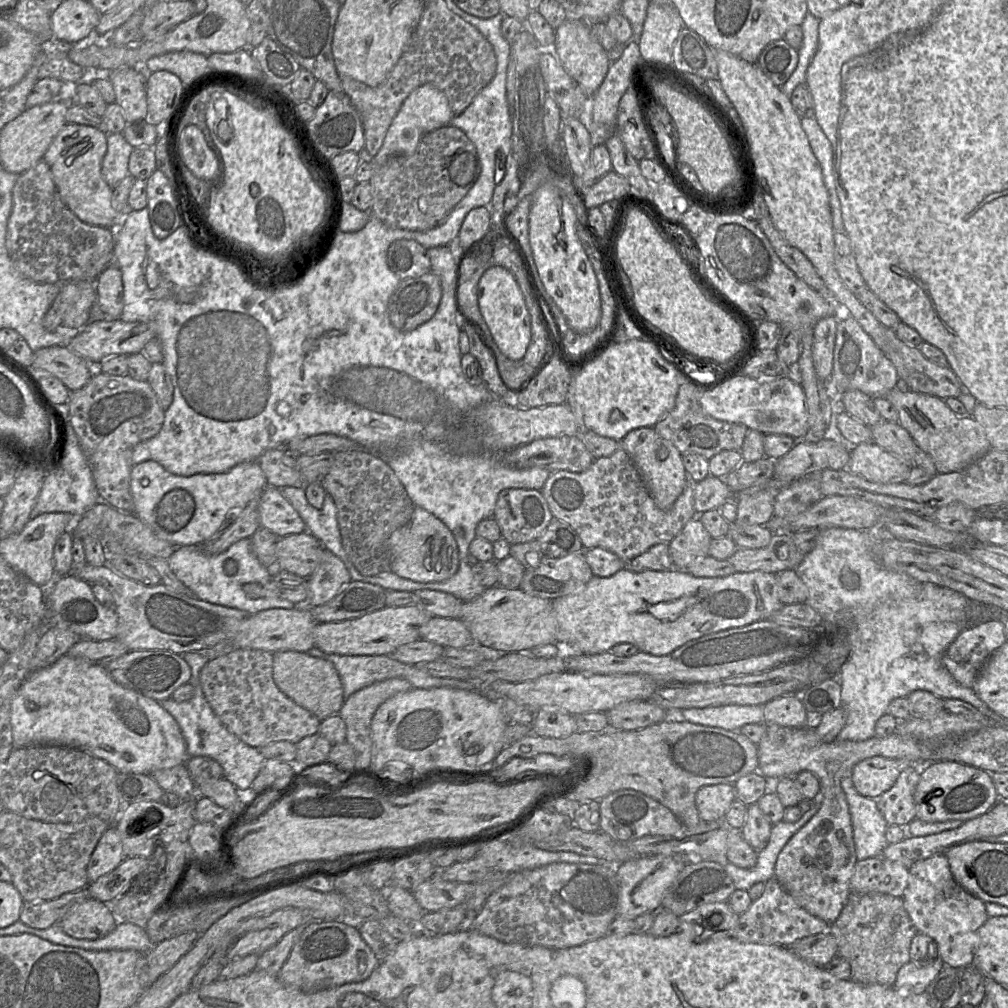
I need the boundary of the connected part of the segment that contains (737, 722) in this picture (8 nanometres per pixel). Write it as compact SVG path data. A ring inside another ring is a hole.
M721 705L682 710L685 721L736 731L746 724L764 723L763 705Z

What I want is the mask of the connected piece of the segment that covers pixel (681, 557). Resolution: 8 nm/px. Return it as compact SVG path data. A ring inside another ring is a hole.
M696 516L669 542L674 568L686 570L694 561L708 556L711 535Z

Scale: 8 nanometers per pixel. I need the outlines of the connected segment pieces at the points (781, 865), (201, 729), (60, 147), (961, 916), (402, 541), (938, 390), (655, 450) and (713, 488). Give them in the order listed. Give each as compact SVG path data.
M765 724L766 731L757 744L758 769L770 783L784 777L795 777L801 771L812 772L820 783L820 807L778 854L774 878L810 914L829 926L839 917L850 896L850 880L857 857L853 828L846 796L841 787L843 777L850 775L860 761L873 756L918 765L921 748L914 739L897 731L887 737L873 736L862 741L834 740L824 742L814 729L789 728Z
M186 652L181 655L191 668L189 683L194 687L194 695L189 701L177 702L172 697L160 701L160 705L177 721L186 743L189 757L206 756L217 761L224 770L224 775L236 789L250 790L265 758L258 748L244 743L231 733L214 713L202 690L200 672L209 659L199 652Z
M67 124L52 141L43 160L51 169L63 202L74 215L92 226L117 229L121 216L112 206L113 188L102 177L107 135L103 128Z
M935 854L909 868L908 884L902 898L918 932L932 937L937 943L944 965L954 968L973 965L978 931L989 915L985 902L955 880L945 854Z
M415 507L410 522L394 531L388 541L390 572L420 583L440 582L451 578L459 568L456 540L448 527L430 512Z
M886 328L885 335L887 353L884 354L911 391L941 399L958 397L962 393L963 386L950 367L929 361L918 347L900 341L893 329Z
M654 427L631 430L621 441L621 448L627 452L637 468L655 505L661 510L669 510L683 492L687 481L682 454L672 442L660 436Z
M708 475L694 488L694 509L697 515L706 511L719 510L734 498L734 492L725 484L723 478Z

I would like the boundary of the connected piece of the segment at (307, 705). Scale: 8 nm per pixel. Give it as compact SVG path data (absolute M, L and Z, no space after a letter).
M279 651L273 653L273 680L282 693L297 705L323 721L339 713L344 704L344 689L334 665L306 652Z

